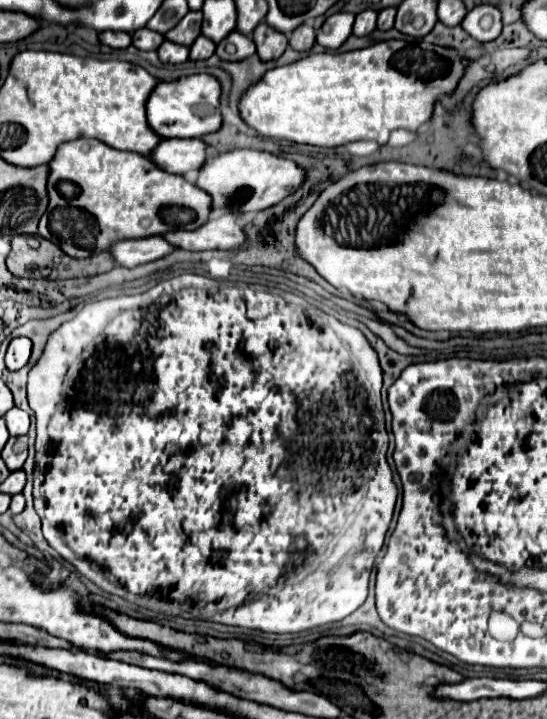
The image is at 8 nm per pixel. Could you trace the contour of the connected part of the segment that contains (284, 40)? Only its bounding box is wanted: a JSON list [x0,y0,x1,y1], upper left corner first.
[252,21,288,61]

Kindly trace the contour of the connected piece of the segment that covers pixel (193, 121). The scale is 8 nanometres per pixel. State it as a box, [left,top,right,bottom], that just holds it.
[146,73,222,139]

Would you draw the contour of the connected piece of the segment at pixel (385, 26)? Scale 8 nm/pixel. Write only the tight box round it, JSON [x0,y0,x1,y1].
[378,7,396,31]

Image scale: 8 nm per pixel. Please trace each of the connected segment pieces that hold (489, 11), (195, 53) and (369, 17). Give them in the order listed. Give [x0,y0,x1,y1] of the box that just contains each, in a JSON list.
[[460,5,502,41],[190,35,216,61],[354,11,376,37]]

